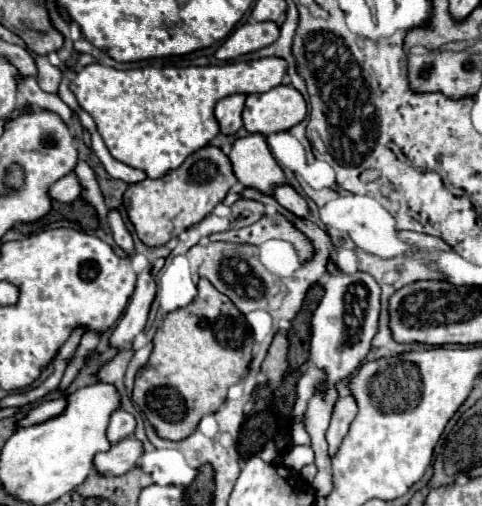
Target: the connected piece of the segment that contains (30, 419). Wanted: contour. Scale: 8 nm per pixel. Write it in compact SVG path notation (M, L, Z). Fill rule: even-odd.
M66 396L54 398L54 400L44 400L38 406L34 406L32 410L28 410L28 414L24 418L16 420L16 426L20 426L20 428L22 426L34 426L34 424L42 424L50 418L56 418L66 410L66 404L68 404Z

